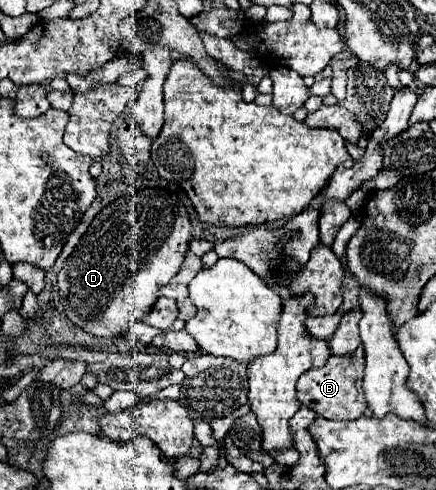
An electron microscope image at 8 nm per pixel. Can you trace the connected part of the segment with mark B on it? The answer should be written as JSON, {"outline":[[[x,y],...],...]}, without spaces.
{"outline":[[[359,346],[353,354],[345,356],[331,356],[323,368],[313,368],[301,376],[297,382],[297,398],[303,406],[313,408],[319,416],[329,420],[357,420],[363,416],[367,402],[361,392],[363,382],[363,368],[365,368],[365,354],[363,346]]]}

